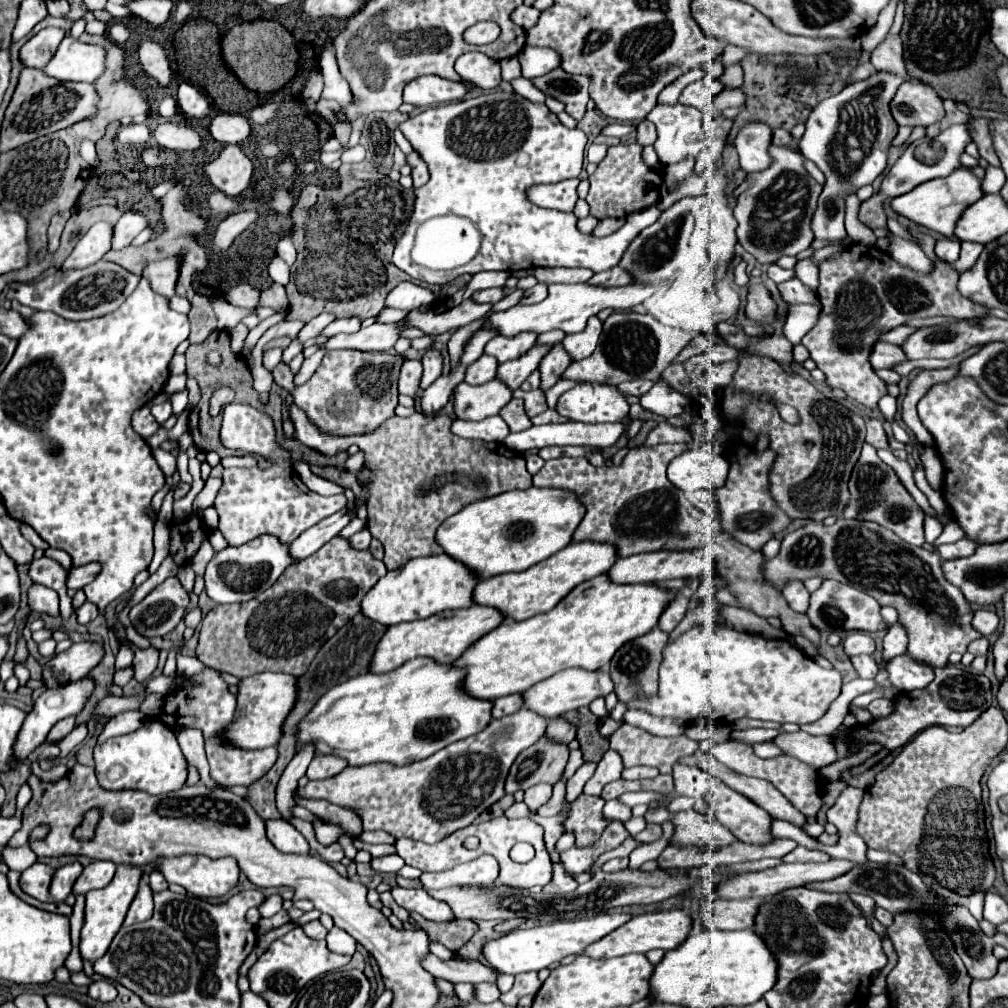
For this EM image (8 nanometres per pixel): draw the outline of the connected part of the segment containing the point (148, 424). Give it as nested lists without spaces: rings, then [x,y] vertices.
[[[143,406],[141,410],[137,410],[135,414],[133,414],[133,430],[139,434],[139,436],[143,436],[145,440],[147,438],[151,438],[157,430],[159,430],[159,424],[155,422],[155,418],[151,416],[151,412],[149,412],[149,408],[147,406]]]

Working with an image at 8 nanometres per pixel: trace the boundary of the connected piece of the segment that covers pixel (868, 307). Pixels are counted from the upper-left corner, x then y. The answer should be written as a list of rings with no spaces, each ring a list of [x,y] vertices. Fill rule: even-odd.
[[[909,230],[919,248],[925,248],[925,256],[933,260],[935,270],[927,274],[911,272],[903,264],[891,260],[885,250],[853,242],[843,252],[837,252],[819,264],[819,286],[817,295],[823,310],[817,326],[803,338],[803,346],[809,350],[817,368],[823,370],[825,382],[831,388],[841,388],[847,398],[861,402],[867,408],[875,408],[879,398],[887,394],[885,382],[873,372],[869,354],[879,336],[895,326],[905,324],[911,318],[945,316],[957,320],[981,318],[989,310],[963,298],[957,290],[959,272],[937,260],[933,252],[935,238]]]

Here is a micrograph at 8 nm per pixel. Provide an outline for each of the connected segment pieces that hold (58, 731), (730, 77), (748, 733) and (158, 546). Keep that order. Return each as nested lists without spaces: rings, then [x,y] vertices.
[[[63,718],[61,722],[57,722],[53,728],[51,728],[51,732],[49,732],[49,736],[47,736],[47,742],[57,742],[57,740],[61,740],[61,738],[65,738],[71,730],[75,728],[75,718]]]
[[[735,64],[735,66],[729,66],[727,68],[727,72],[719,78],[719,82],[727,88],[739,88],[741,84],[743,84],[743,70],[741,70],[741,66],[739,64]]]
[[[731,730],[729,740],[739,740],[747,744],[757,744],[765,740],[773,740],[777,736],[777,730]]]
[[[157,522],[155,524],[155,556],[153,562],[149,566],[149,572],[153,574],[161,562],[167,558],[167,548],[169,548],[169,524],[165,522]]]

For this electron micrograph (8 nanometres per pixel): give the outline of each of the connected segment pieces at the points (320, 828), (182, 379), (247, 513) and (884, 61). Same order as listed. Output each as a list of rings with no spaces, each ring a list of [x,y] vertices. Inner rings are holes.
[[[315,818],[311,824],[313,824],[313,830],[315,830],[315,838],[317,838],[317,842],[321,846],[331,846],[331,844],[339,842],[341,836],[347,834],[343,828],[335,826],[335,824],[331,824],[331,822],[323,820],[323,818]]]
[[[186,374],[170,375],[169,380],[167,380],[167,386],[165,386],[165,392],[167,392],[167,394],[173,394],[173,392],[185,388],[186,379]]]
[[[227,468],[223,472],[223,486],[215,498],[215,508],[219,512],[219,530],[231,546],[241,546],[263,534],[277,536],[289,544],[307,528],[339,512],[339,508],[345,508],[345,504],[345,496],[325,498],[311,492],[295,470]]]
[[[887,34],[881,44],[871,52],[871,64],[875,70],[885,70],[885,72],[895,72],[903,76],[905,80],[911,80],[905,70],[903,62],[903,46],[901,46],[901,36],[899,34]]]

